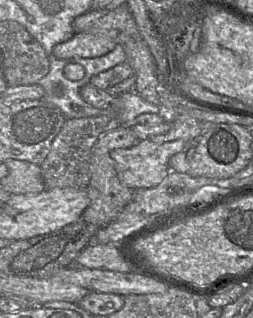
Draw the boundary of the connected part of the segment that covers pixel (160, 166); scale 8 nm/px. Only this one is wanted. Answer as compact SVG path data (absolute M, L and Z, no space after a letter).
M165 115L164 122L172 124L166 134L141 140L131 148L118 148L110 152L118 179L131 190L149 189L161 183L169 173L170 158L180 152L187 142L197 137L203 130L203 124L188 115Z

